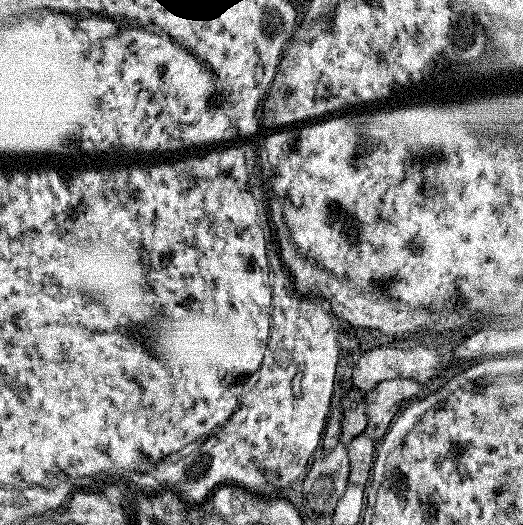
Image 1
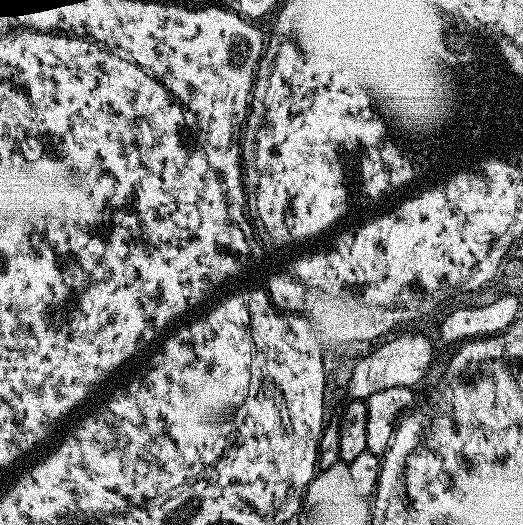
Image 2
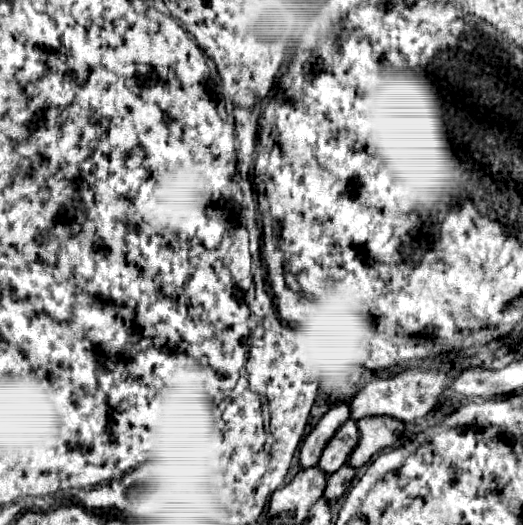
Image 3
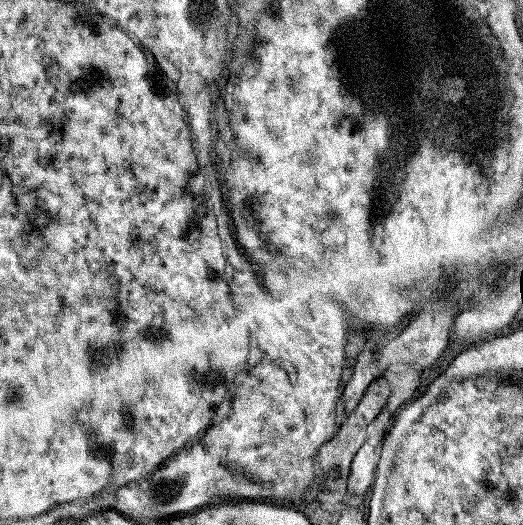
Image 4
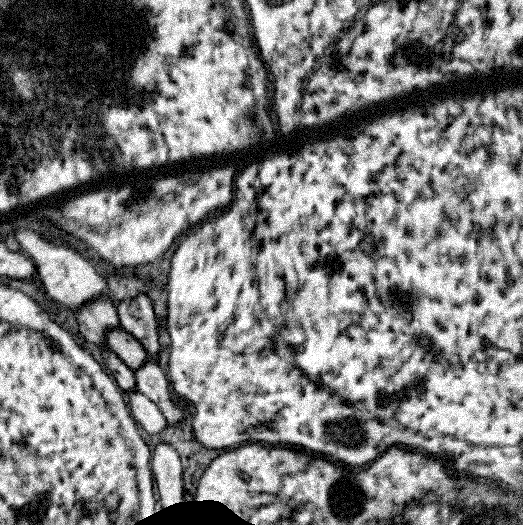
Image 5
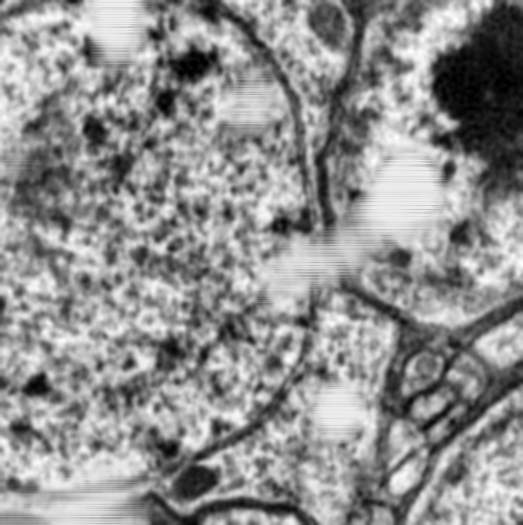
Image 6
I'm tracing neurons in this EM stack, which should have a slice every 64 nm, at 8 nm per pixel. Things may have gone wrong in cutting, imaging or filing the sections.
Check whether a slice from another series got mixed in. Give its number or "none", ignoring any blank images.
none

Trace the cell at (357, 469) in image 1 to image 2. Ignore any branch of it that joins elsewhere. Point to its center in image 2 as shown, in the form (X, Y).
(364, 469)

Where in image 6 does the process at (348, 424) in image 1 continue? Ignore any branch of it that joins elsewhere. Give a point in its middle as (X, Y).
(426, 407)

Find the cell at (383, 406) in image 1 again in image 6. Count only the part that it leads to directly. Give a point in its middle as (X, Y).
(465, 372)

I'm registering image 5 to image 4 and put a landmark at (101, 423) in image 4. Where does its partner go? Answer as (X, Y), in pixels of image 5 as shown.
(412, 369)

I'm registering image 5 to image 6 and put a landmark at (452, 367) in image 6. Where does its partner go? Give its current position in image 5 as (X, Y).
(107, 300)

